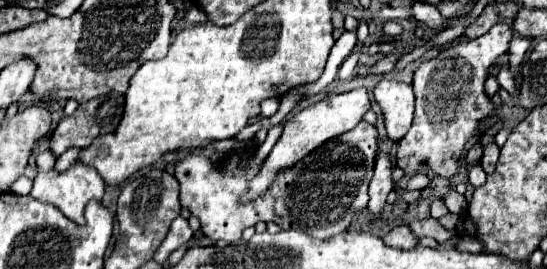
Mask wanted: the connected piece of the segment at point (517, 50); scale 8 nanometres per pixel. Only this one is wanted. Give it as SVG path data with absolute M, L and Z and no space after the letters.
M514 34L514 36L512 36L510 50L508 50L508 56L510 56L510 66L508 66L508 70L512 72L514 78L516 78L518 70L520 70L520 64L522 64L522 60L524 60L524 54L526 54L528 48L530 48L530 38L520 36L520 34Z

